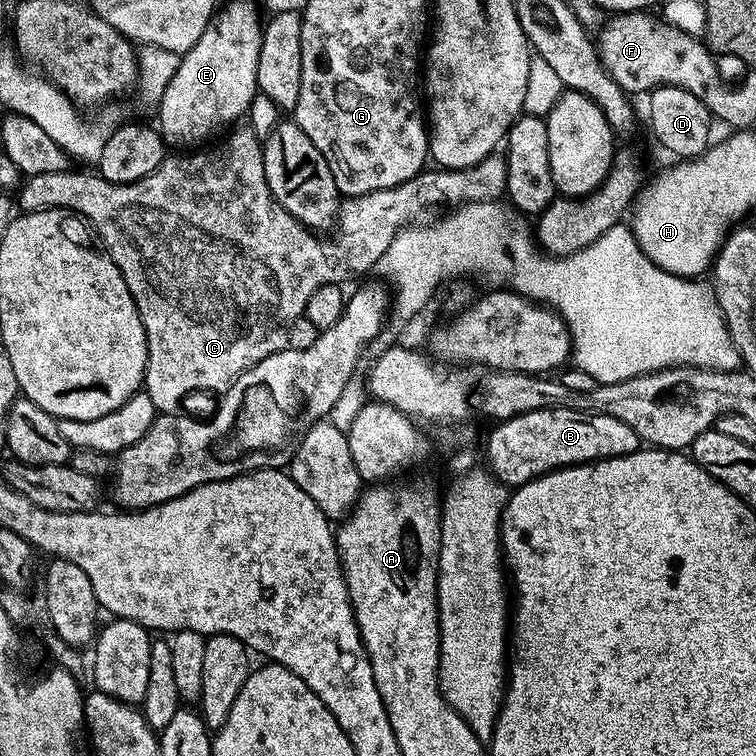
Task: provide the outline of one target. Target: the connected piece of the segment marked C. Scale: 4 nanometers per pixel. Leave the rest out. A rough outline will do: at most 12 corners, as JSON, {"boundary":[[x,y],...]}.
{"boundary":[[261,137],[138,182],[27,177],[138,306],[157,413],[288,347],[318,286],[427,212],[500,200],[503,155],[347,197],[324,240]]}

